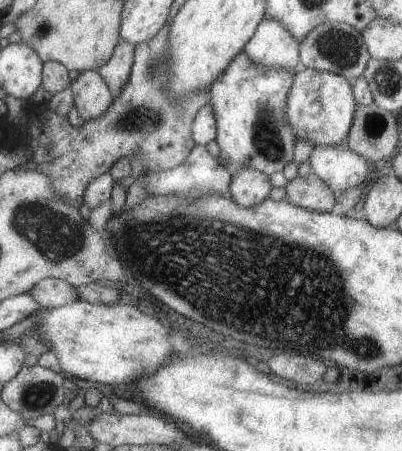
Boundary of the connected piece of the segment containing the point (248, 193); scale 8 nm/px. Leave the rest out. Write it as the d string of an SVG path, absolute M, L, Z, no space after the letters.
M244 168L232 176L229 192L239 206L249 208L270 197L273 187L270 176L260 170Z

